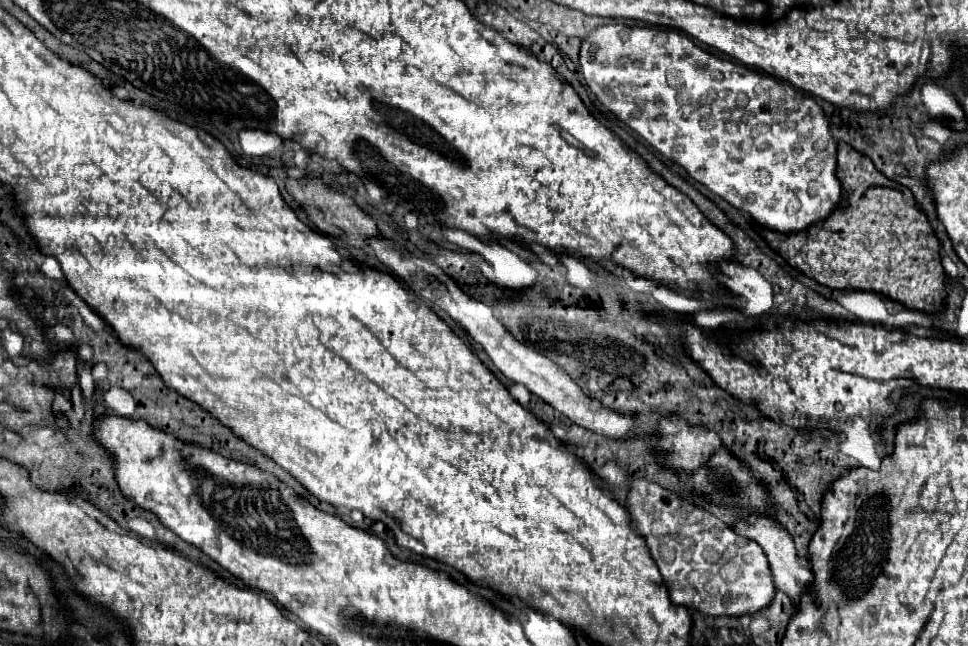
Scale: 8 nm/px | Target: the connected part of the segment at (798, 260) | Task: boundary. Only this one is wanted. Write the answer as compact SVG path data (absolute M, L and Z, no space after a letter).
M838 142L836 168L838 168L836 176L840 180L842 198L846 200L846 206L838 206L838 210L834 210L826 220L818 220L814 222L814 226L808 226L808 230L802 230L798 234L782 234L760 226L754 226L754 230L792 268L800 270L818 284L824 284L834 290L848 290L848 288L870 290L888 296L892 300L898 300L914 310L938 312L944 306L946 298L946 286L944 286L946 272L940 264L938 238L934 236L926 214L916 206L912 192L906 186L888 180L882 172L876 170L876 166L868 156L856 152L846 142Z

